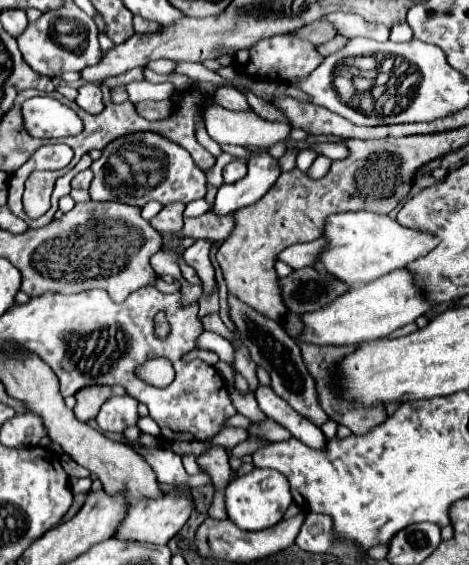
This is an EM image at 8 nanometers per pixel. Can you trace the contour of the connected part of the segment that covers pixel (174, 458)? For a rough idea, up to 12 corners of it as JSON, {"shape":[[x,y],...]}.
{"shape":[[128,428],[130,448],[144,456],[158,480],[168,486],[212,485],[208,474],[188,476],[170,448],[138,446],[140,430]]}

